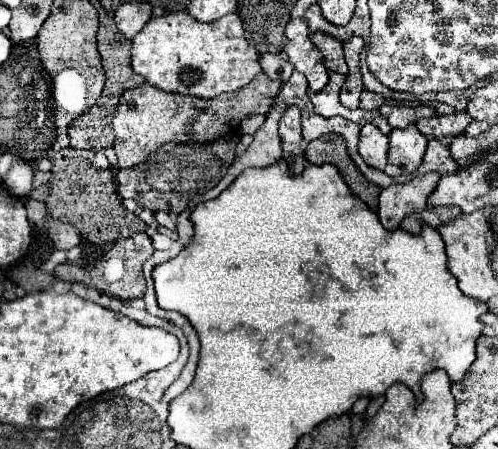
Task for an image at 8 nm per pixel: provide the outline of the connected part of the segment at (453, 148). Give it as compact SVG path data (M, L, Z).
M460 134L460 136L454 136L450 146L448 146L450 154L456 158L456 160L466 160L470 158L472 154L478 152L478 140L476 138L470 138L466 134Z

